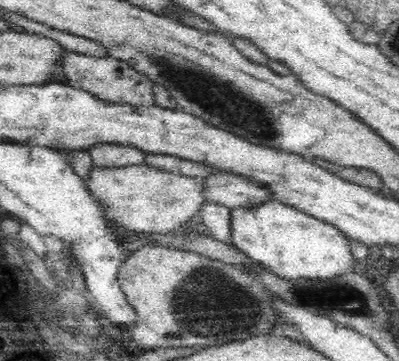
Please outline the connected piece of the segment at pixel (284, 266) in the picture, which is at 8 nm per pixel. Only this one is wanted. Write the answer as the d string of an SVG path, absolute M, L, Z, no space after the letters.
M276 199L260 206L236 208L206 203L198 213L212 237L236 247L264 270L288 281L328 280L360 270L361 264L354 260L348 238L338 227Z

